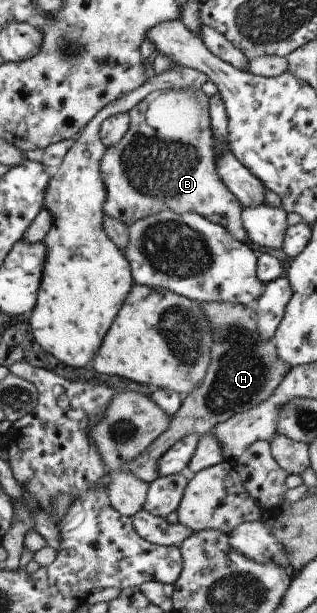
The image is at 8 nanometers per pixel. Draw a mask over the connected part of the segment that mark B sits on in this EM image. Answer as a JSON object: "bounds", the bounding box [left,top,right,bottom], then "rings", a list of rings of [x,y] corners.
{"bounds":[101,89,251,243],"rings":[[[170,89],[153,92],[129,112],[131,127],[118,145],[109,147],[101,170],[107,185],[107,215],[122,220],[128,226],[144,217],[172,209],[176,213],[200,213],[213,223],[226,227],[242,243],[251,240],[244,229],[244,207],[232,194],[220,175],[217,175],[217,157],[226,149],[214,135],[211,127],[210,98],[203,89]]]}

